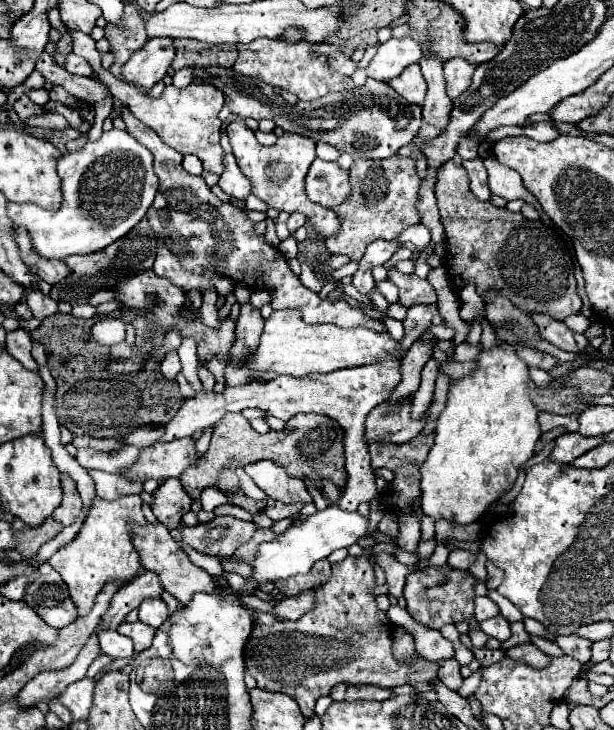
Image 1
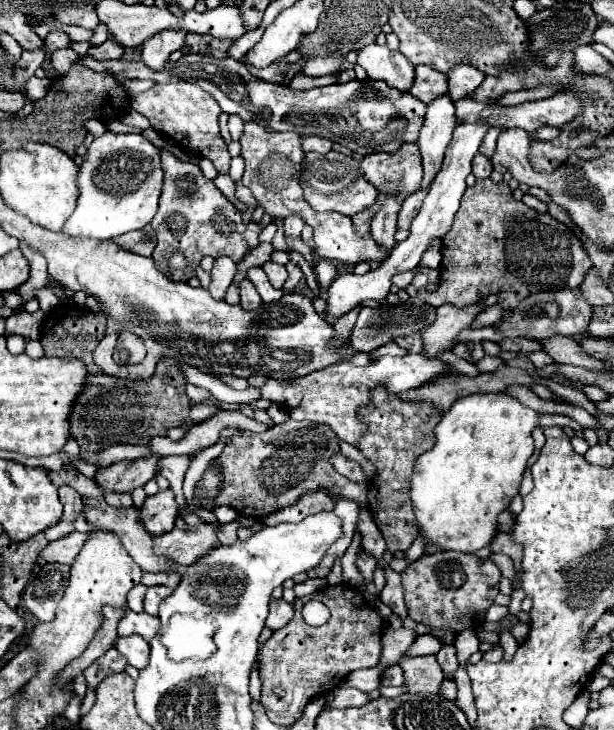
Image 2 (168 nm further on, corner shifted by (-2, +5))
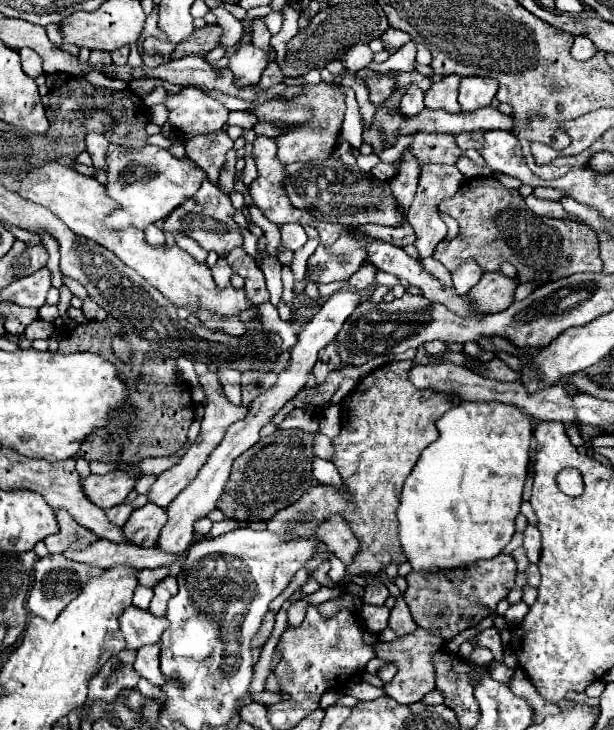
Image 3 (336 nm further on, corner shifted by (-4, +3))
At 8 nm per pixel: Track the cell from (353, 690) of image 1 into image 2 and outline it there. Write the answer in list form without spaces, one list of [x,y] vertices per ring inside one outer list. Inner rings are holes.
[[[342,687],[334,691],[334,699],[328,703],[328,707],[362,707],[368,701],[370,701],[368,693],[352,687]]]

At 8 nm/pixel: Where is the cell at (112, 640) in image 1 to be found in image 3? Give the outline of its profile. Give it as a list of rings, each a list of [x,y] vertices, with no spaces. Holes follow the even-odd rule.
[[[144,645],[138,649],[134,669],[140,677],[148,679],[152,685],[164,685],[164,675],[160,671],[160,645]]]

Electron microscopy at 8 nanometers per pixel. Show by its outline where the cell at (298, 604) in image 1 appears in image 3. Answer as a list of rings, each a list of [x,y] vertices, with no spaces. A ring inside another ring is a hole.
[[[266,613],[262,625],[260,625],[258,633],[256,633],[256,637],[252,639],[252,647],[262,647],[268,641],[272,629],[274,629],[274,613]]]

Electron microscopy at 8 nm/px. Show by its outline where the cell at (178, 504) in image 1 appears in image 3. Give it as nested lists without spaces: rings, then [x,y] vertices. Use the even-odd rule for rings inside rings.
[[[146,503],[144,507],[136,509],[132,517],[124,525],[124,535],[134,545],[156,545],[156,539],[166,523],[166,509]]]

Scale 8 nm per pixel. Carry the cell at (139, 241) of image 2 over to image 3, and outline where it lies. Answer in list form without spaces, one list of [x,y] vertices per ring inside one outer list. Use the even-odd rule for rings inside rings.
[[[148,225],[148,229],[144,233],[146,233],[146,239],[150,245],[164,245],[166,243],[164,233],[156,225]]]

